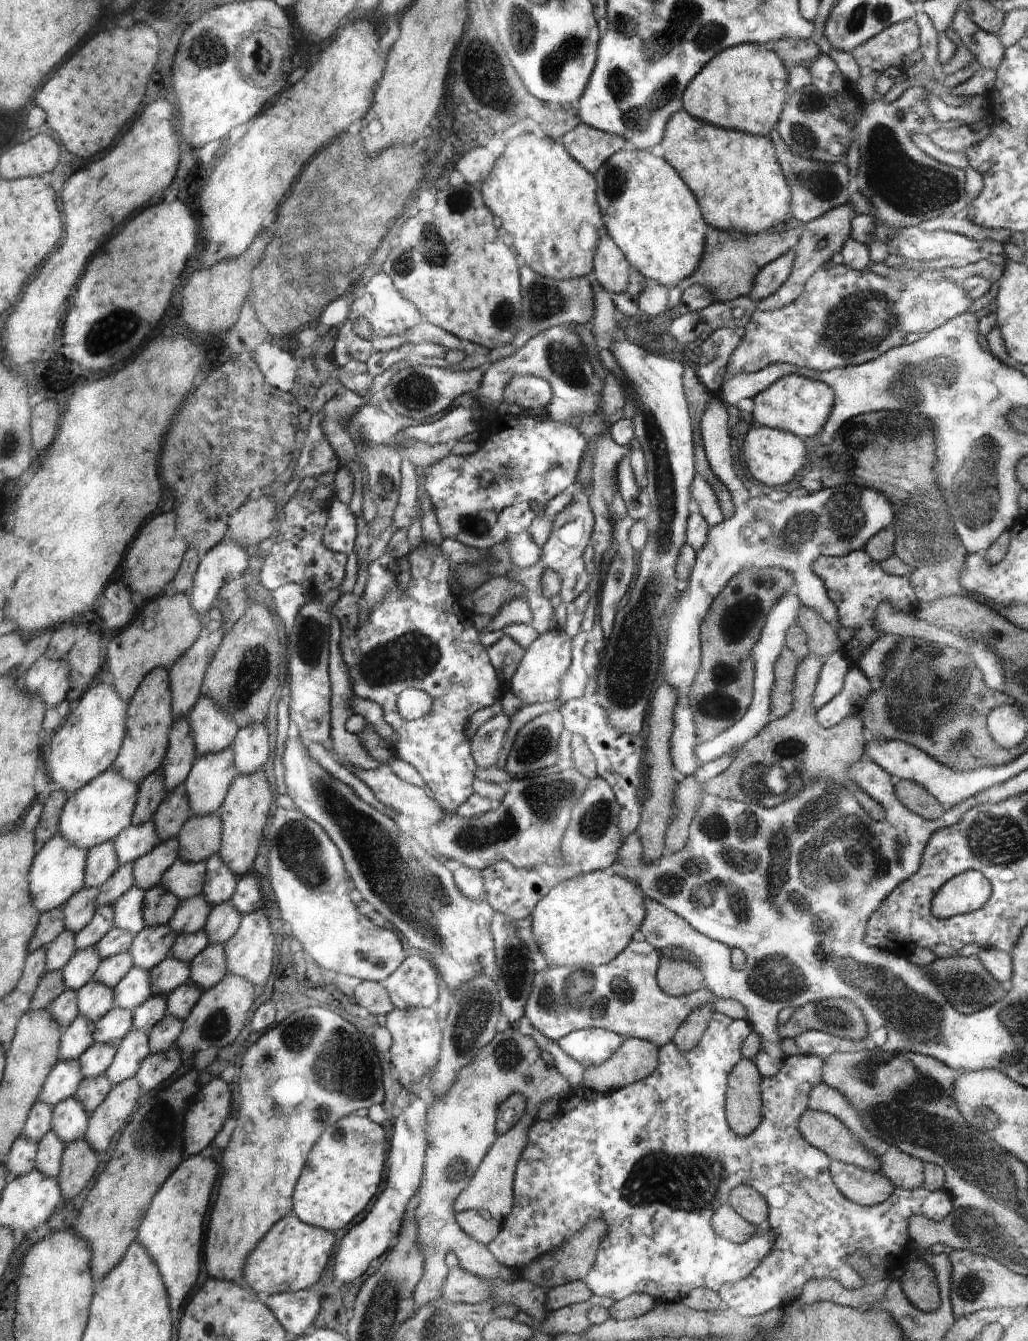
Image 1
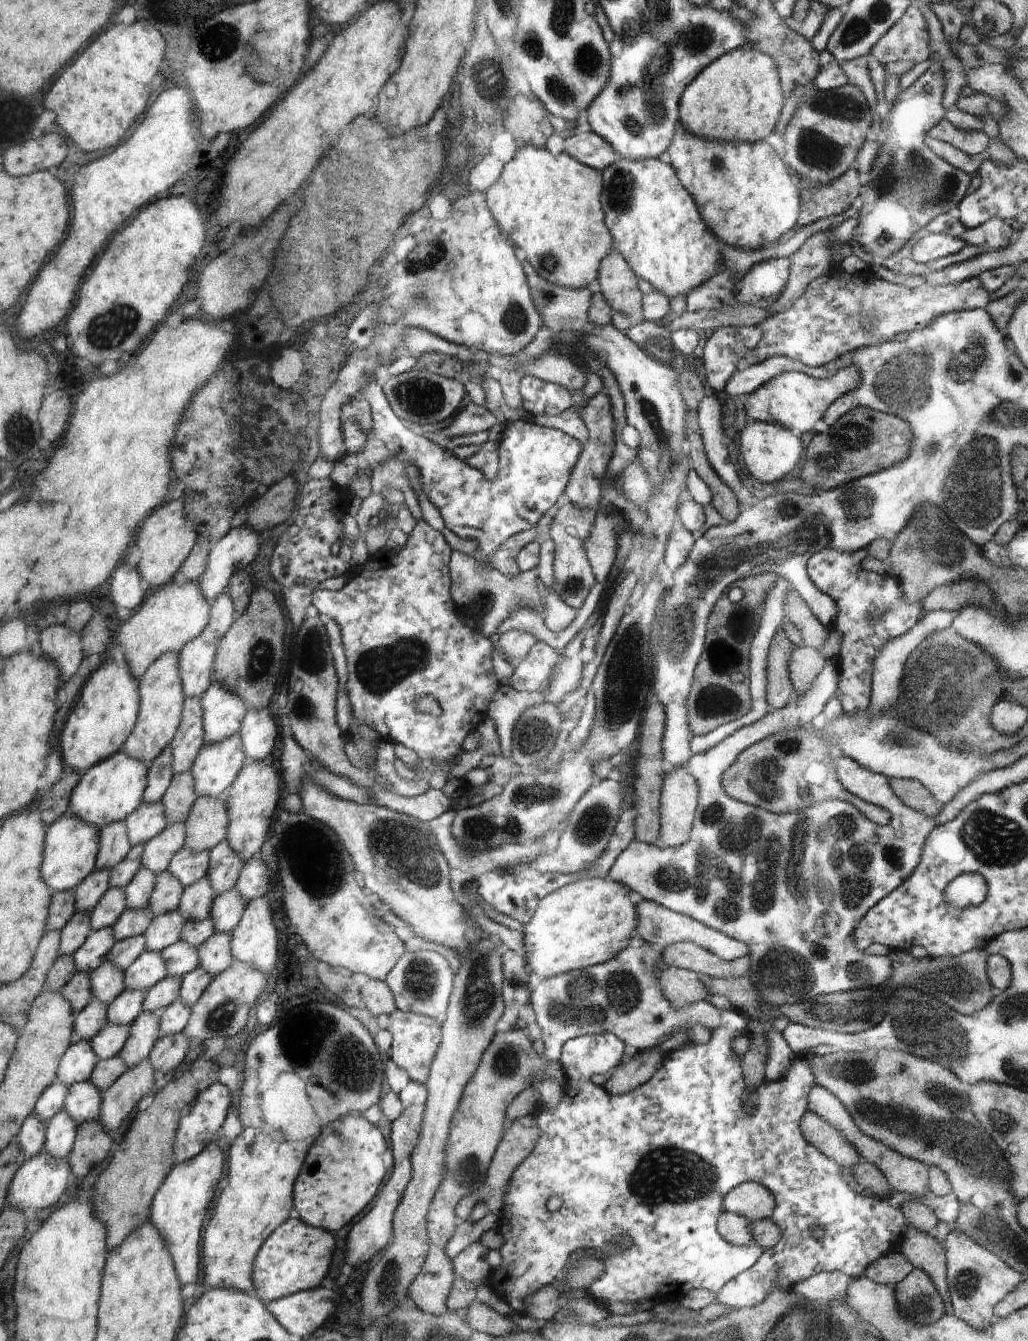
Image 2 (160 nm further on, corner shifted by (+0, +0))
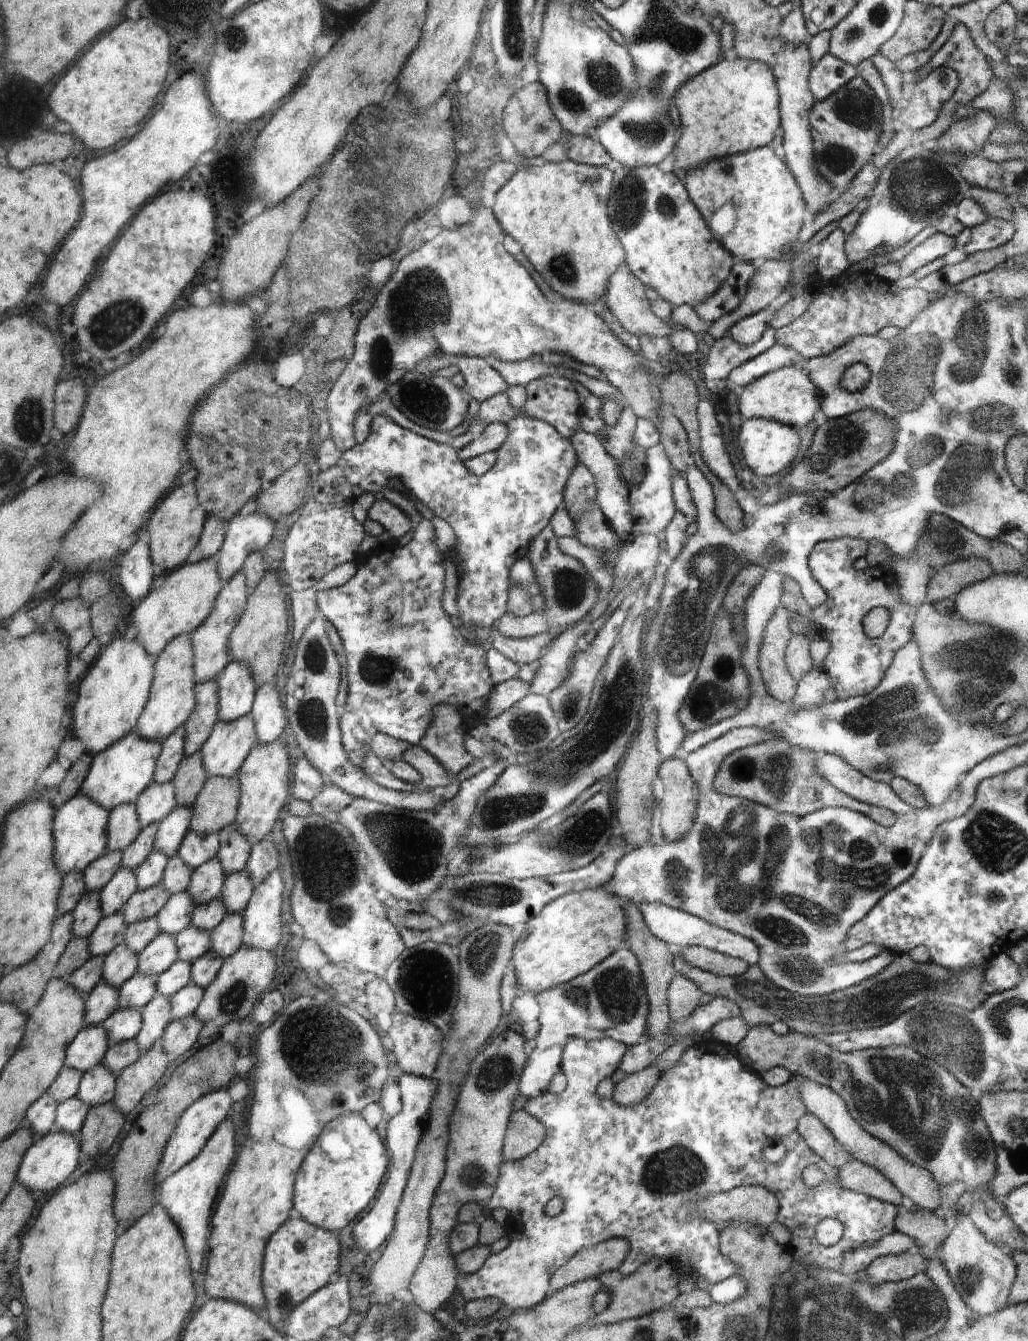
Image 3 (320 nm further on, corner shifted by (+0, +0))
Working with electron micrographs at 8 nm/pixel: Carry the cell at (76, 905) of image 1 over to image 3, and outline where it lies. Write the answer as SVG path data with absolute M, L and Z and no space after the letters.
M107 852L84 870L82 874L86 891L100 892L112 880L120 869L121 854L121 852Z

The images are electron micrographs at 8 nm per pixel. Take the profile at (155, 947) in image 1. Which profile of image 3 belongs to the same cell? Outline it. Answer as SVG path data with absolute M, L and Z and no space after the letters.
M187 890L170 895L166 904L156 914L156 922L160 926L160 933L176 936L187 928L192 921L192 912L195 910L194 898Z

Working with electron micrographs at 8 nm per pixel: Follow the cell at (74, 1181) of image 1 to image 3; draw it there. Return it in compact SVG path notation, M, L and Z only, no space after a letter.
M113 1102L90 1107L80 1133L82 1150L87 1158L104 1155L114 1144L122 1126L124 1114L113 1106Z

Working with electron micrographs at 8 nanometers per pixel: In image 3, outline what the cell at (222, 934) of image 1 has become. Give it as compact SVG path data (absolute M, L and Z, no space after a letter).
M245 871L227 876L220 894L220 900L226 906L226 914L242 913L250 901L254 888L255 884Z

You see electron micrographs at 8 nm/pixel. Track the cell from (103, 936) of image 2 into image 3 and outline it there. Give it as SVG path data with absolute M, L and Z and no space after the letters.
M121 911L103 918L88 938L90 956L108 955L123 943L126 930L127 926L124 924Z

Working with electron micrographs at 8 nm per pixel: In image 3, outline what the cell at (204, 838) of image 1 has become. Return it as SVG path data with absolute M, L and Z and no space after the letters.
M211 776L192 806L189 831L200 836L216 834L233 825L237 816L240 788L236 776Z

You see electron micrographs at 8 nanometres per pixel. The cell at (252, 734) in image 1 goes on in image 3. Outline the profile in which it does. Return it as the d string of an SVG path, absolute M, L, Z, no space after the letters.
M264 684L255 693L250 710L257 744L268 744L282 738L287 728L280 694L275 686Z

